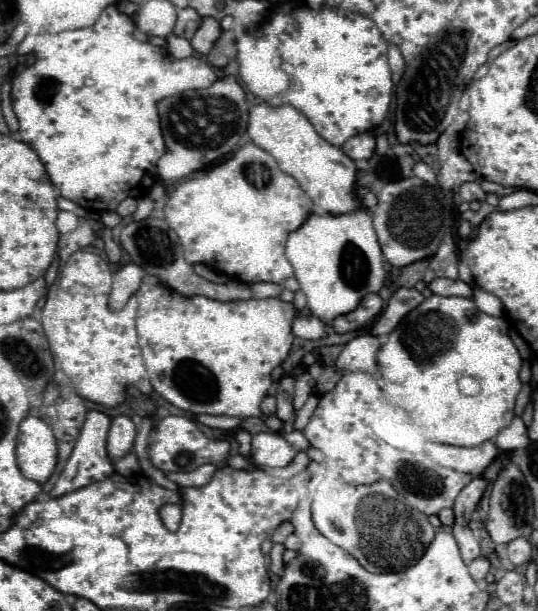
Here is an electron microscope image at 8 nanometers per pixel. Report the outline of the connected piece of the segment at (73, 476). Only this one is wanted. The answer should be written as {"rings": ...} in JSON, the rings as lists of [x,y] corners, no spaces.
{"rings":[[[89,411],[87,413],[87,419],[83,423],[83,429],[81,429],[81,435],[77,439],[77,445],[63,469],[63,473],[59,475],[55,487],[51,489],[51,497],[61,497],[65,493],[71,493],[71,491],[77,491],[85,485],[91,485],[95,481],[103,481],[107,479],[109,475],[113,475],[113,463],[111,459],[107,457],[107,449],[105,449],[105,443],[107,443],[107,433],[109,433],[109,425],[111,425],[111,419],[101,413],[101,411]]]}

